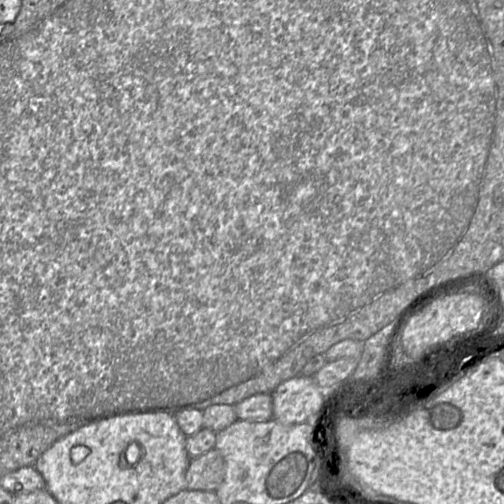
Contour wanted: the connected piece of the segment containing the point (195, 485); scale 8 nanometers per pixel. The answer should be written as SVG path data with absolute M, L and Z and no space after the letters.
M217 449L190 460L186 490L216 491L225 477L225 463Z

